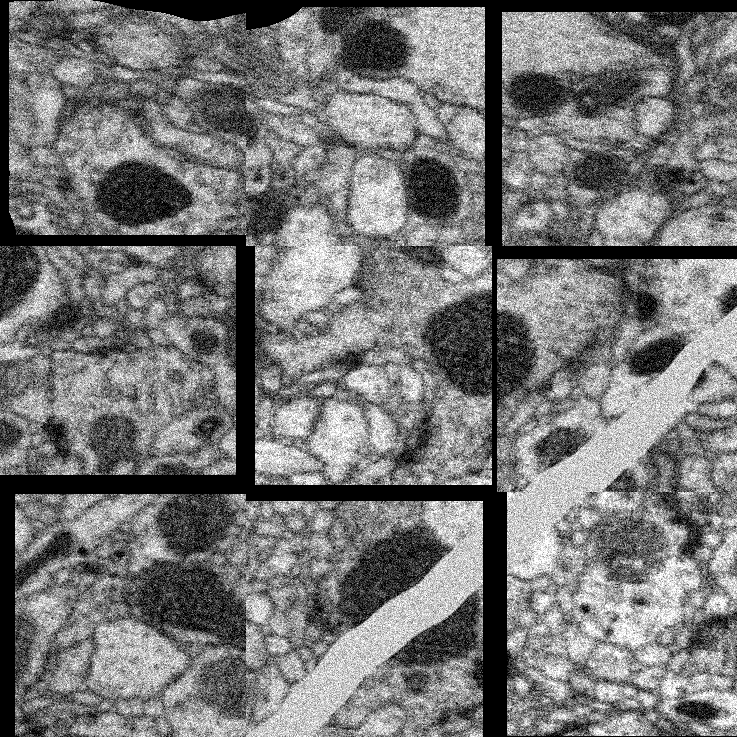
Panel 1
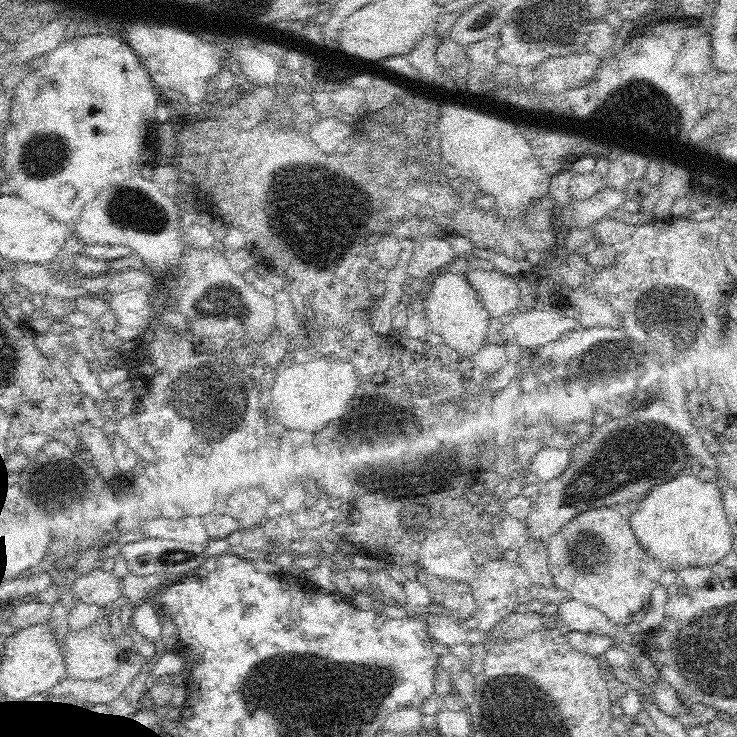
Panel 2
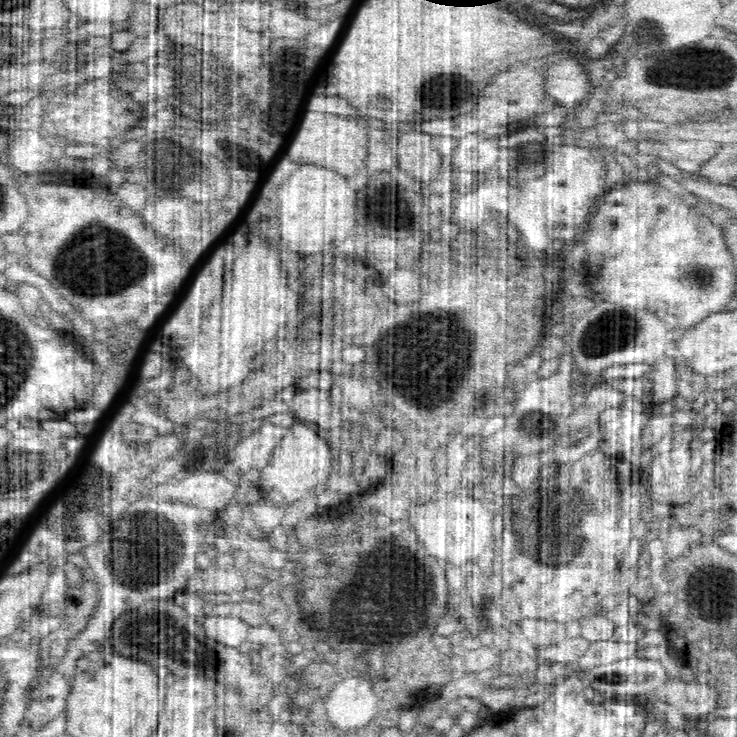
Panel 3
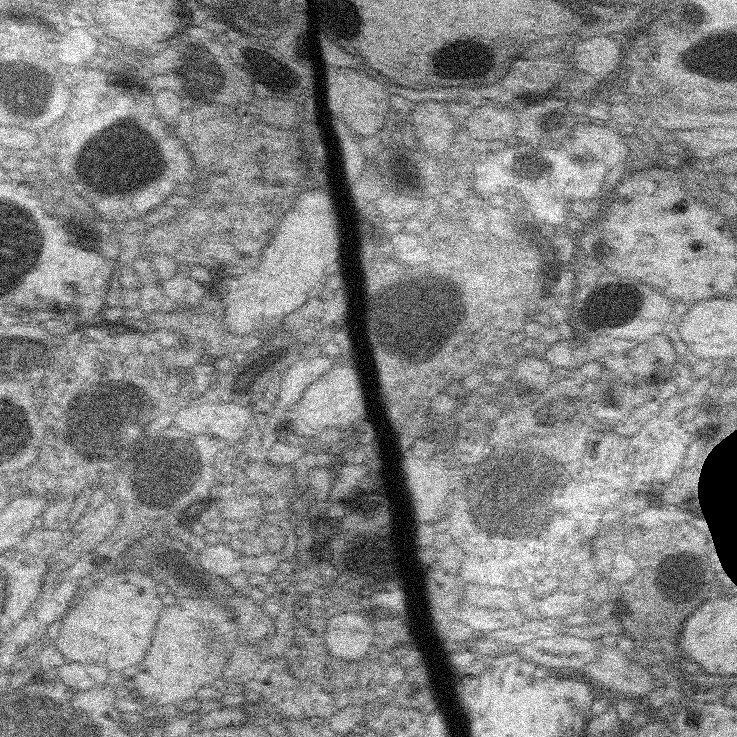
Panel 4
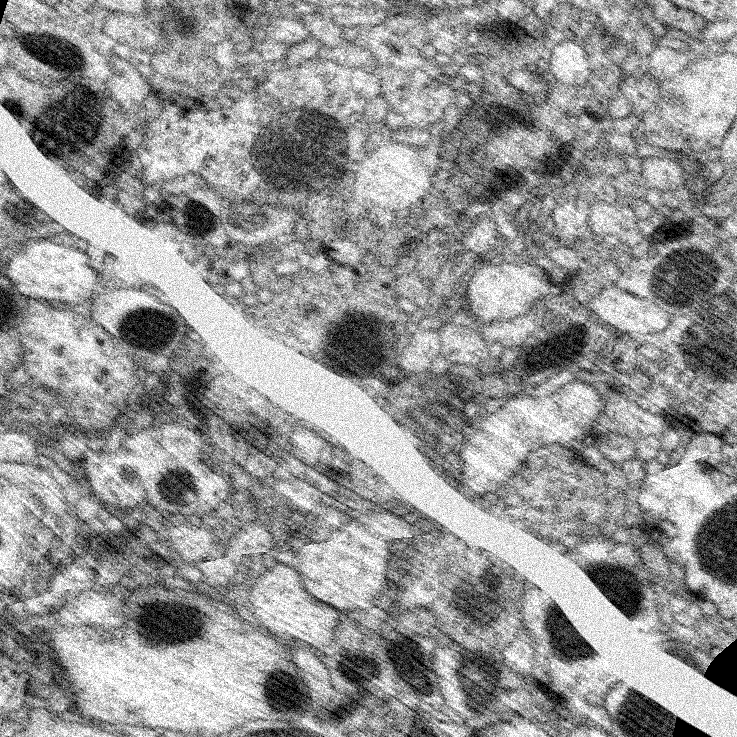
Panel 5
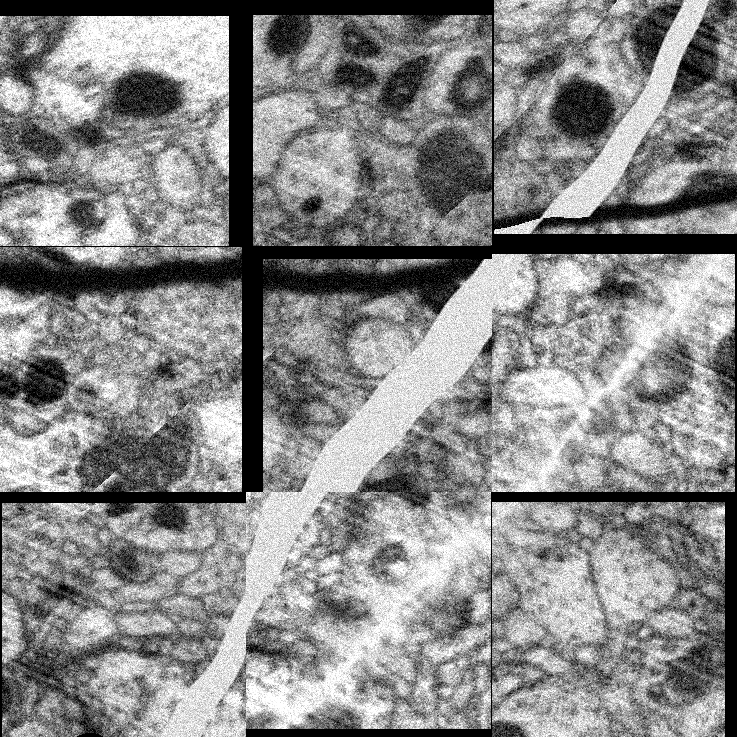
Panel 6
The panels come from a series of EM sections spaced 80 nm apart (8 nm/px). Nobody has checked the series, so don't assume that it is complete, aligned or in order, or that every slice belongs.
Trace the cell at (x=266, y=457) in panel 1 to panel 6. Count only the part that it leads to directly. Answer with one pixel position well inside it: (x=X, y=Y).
(x=538, y=387)

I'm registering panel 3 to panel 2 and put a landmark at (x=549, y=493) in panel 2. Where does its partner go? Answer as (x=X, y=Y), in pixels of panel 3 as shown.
(x=239, y=655)

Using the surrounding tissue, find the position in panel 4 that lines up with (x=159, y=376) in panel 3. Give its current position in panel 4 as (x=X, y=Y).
(x=205, y=302)

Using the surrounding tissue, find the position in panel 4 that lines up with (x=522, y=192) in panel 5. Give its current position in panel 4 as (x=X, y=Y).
(x=350, y=498)

